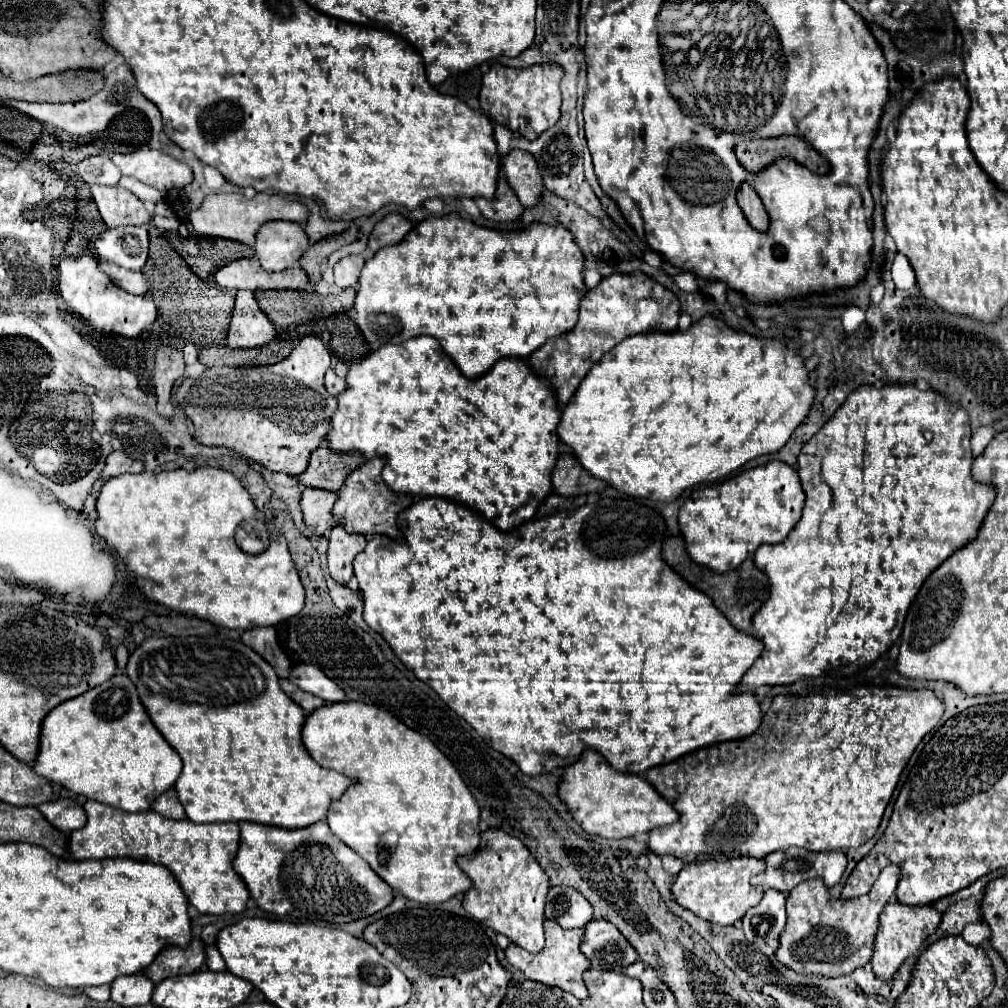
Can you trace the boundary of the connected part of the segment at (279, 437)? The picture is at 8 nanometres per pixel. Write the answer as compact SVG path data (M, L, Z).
M305 335L287 359L265 367L213 367L197 379L183 379L175 399L193 423L193 437L203 445L227 447L237 455L263 465L269 471L299 475L307 469L307 459L323 443L327 419L335 413L335 397L325 391L323 375L331 367L331 353L319 337Z

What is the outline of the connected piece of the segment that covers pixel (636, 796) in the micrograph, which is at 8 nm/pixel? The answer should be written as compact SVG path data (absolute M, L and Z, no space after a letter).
M585 749L573 765L563 769L559 797L585 833L605 839L633 837L677 819L675 809L645 779L615 771L595 749Z

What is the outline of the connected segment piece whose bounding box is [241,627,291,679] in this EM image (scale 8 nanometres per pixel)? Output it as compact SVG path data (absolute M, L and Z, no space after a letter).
M273 627L247 629L247 631L243 631L241 641L243 641L247 647L251 647L253 651L257 651L267 663L271 663L271 667L275 669L275 673L277 673L279 677L283 677L283 679L289 677L291 661L285 657L283 649L279 647Z

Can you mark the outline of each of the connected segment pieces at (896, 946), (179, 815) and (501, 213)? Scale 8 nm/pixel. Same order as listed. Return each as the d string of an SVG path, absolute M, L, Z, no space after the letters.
M895 899L889 901L879 917L879 929L873 943L873 957L871 957L873 973L885 983L891 983L901 963L907 957L911 957L931 933L937 931L939 923L941 923L941 915L935 911L933 905L931 907L903 907L903 903L897 903Z
M167 789L165 793L161 793L155 803L153 803L153 811L163 815L163 817L169 817L169 819L185 819L185 811L177 799L177 793L175 789Z
M499 181L497 197L493 201L475 199L475 203L481 209L483 217L487 217L491 221L515 221L523 215L523 209L525 209L519 203L515 191L505 181Z

